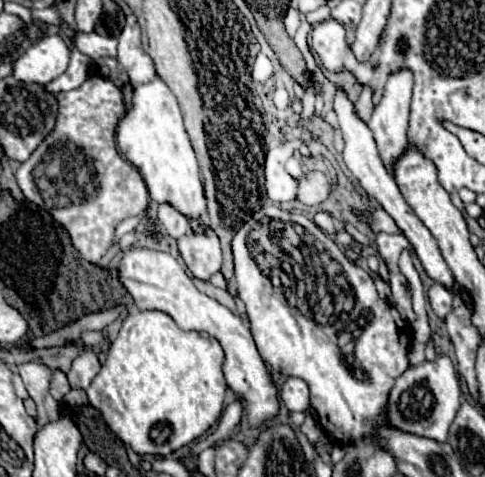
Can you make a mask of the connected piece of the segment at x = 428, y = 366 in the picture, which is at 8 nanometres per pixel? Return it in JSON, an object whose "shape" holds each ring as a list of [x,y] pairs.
{"shape":[[[437,353],[433,361],[423,361],[409,367],[395,383],[389,395],[389,421],[401,431],[409,431],[421,437],[435,439],[439,443],[447,441],[449,427],[461,405],[461,385],[451,359],[445,353]]]}

